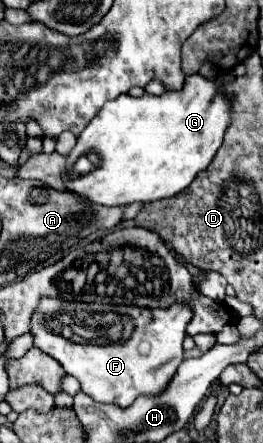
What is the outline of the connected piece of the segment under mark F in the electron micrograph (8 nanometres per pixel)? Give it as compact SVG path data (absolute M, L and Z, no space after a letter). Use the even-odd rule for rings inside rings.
M41 299L39 307L31 319L31 335L35 337L35 347L57 359L63 369L79 379L81 391L93 397L99 403L119 405L121 409L129 407L139 395L159 395L171 381L171 375L177 373L183 361L183 339L185 327L191 319L191 309L187 305L171 305L167 309L143 309L135 305L119 305L109 307L103 303L65 303L59 299ZM63 309L67 309L63 313ZM59 313L59 315L51 315ZM129 315L133 319L133 333L127 341L115 341L109 345L93 345L93 343L73 343L63 335L51 331L57 329L57 321L61 325L89 325L89 327L111 327L125 325Z

